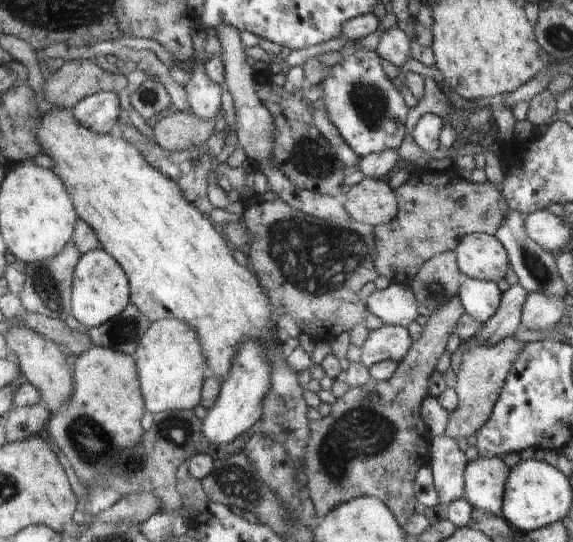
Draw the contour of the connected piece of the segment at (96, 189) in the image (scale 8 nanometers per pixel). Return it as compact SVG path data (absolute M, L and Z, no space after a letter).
M52 105L49 112L40 113L35 132L41 153L52 159L51 169L67 187L74 201L78 217L90 225L96 233L100 248L115 257L116 262L126 273L129 282L129 302L152 320L160 318L188 320L196 328L199 336L204 336L205 356L208 360L208 373L222 382L231 371L235 356L246 339L256 339L267 348L271 360L271 392L264 400L264 415L261 417L261 431L273 441L286 447L297 468L297 479L304 479L301 456L306 447L308 418L306 403L302 400L302 387L299 377L285 363L284 344L278 338L278 328L270 320L270 301L262 292L258 278L252 270L244 268L234 260L233 252L226 246L226 240L216 232L206 216L189 201L174 179L161 173L142 156L139 150L123 138L110 133L97 133L81 125L73 112L60 105Z

